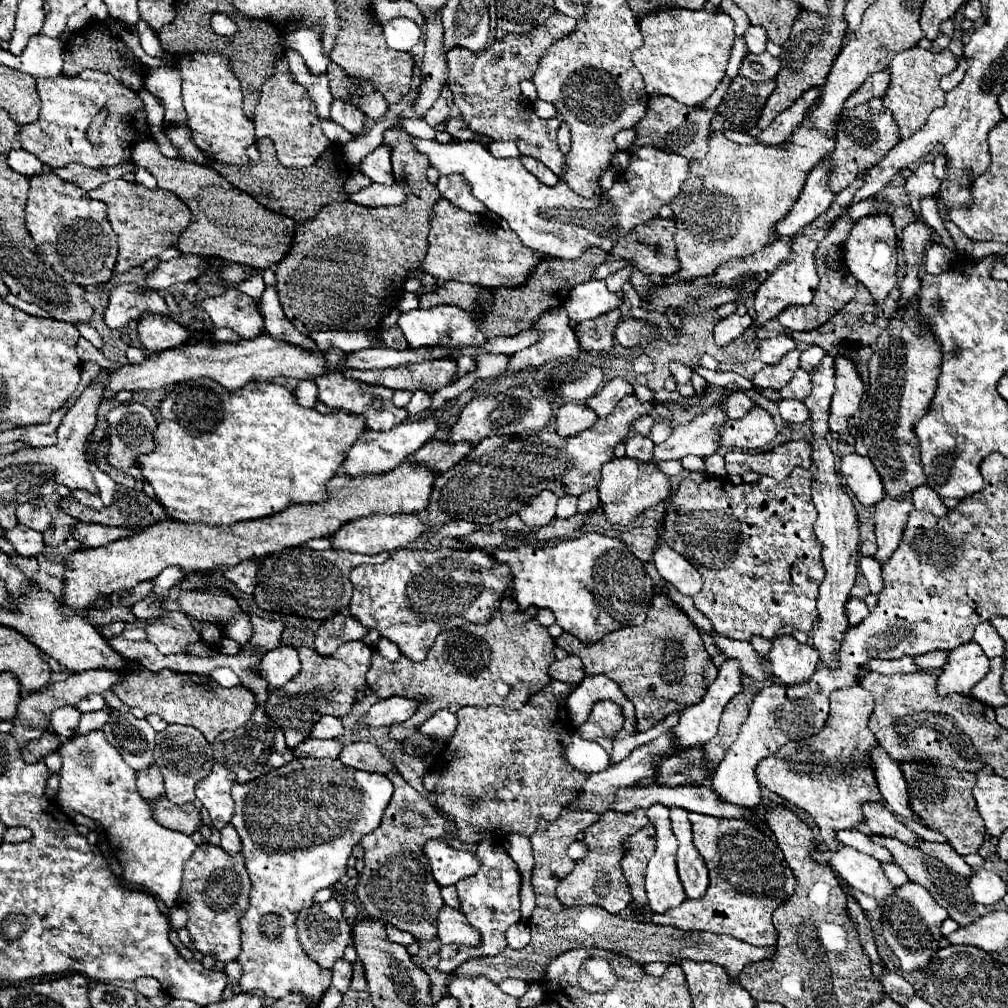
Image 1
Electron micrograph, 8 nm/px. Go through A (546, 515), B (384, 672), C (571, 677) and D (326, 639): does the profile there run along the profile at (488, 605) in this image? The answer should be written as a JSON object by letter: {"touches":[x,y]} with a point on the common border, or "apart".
{"A":"apart","B":{"touches":[451,628]},"C":"apart","D":{"touches":[357,621]}}

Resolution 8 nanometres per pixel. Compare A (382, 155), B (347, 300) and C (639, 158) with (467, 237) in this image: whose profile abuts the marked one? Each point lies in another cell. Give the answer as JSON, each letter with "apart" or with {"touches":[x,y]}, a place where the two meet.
{"A":"apart","B":{"touches":[428,232]},"C":{"touches":[525,245]}}

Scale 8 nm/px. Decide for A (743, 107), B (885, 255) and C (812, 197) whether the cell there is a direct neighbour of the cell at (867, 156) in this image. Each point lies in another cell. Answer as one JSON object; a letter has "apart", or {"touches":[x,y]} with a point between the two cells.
{"A":"apart","B":"apart","C":{"touches":[828,176]}}

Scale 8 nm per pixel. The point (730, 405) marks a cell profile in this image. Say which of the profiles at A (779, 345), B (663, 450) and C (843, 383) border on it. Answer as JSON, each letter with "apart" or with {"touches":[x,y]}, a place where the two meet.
{"A":"apart","B":{"touches":[723,409]},"C":"apart"}

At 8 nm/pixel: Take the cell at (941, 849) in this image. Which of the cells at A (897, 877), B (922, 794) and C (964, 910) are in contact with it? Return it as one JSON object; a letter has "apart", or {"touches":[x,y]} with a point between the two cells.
{"A":"apart","B":{"touches":[954,849]},"C":{"touches":[943,862]}}

